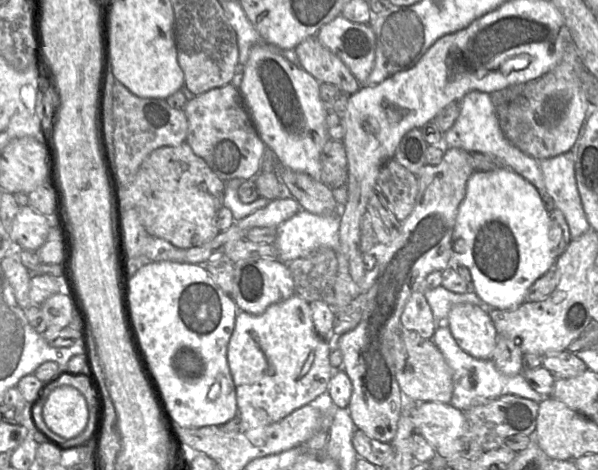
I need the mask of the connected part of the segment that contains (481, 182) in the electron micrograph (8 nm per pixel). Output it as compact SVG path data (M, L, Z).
M506 166L486 172L474 171L458 209L451 259L470 271L470 289L492 308L508 310L523 303L529 288L550 271L558 259L550 239L550 214L537 188Z

